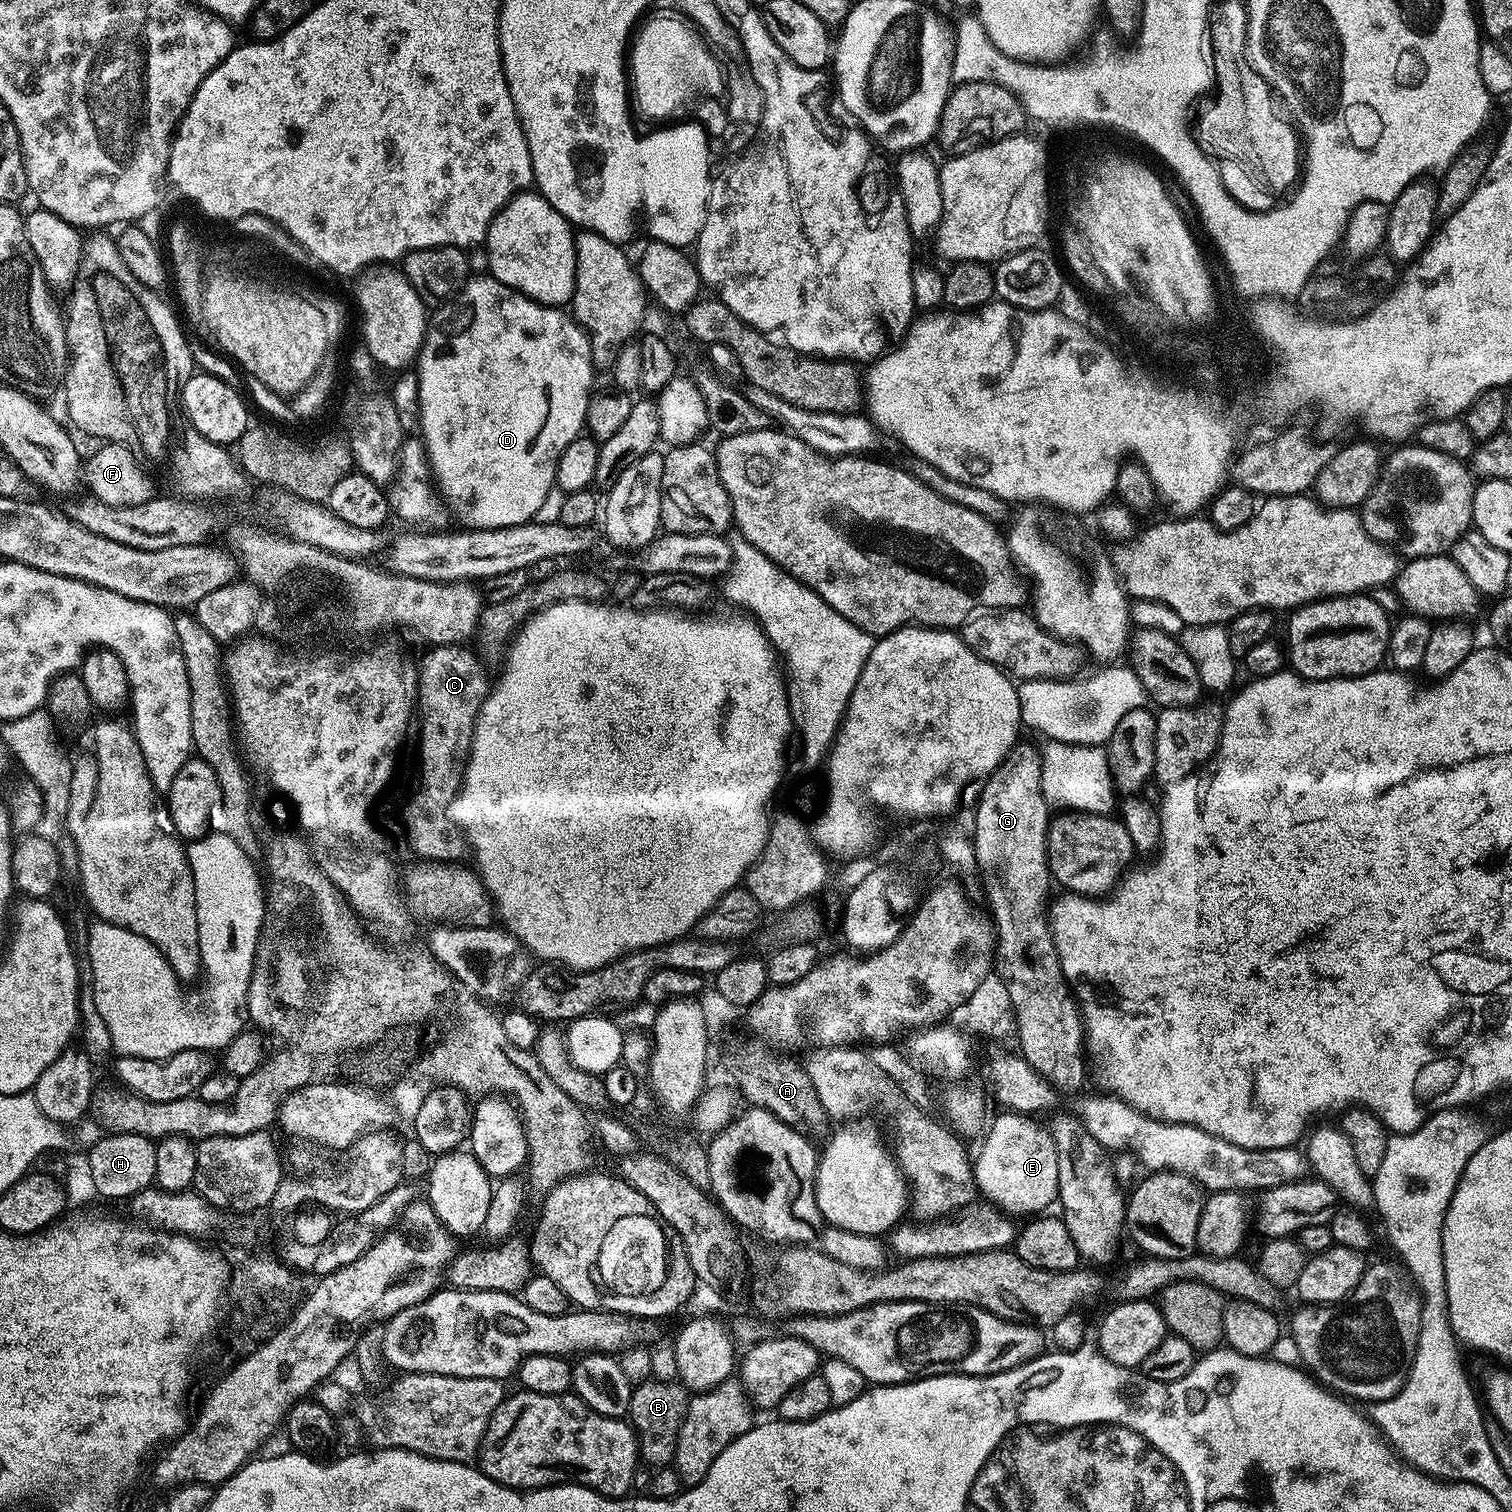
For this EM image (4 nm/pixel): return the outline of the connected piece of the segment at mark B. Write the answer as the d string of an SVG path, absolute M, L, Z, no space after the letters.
M649 1378L635 1385L630 1398L628 1416L636 1429L638 1456L648 1466L668 1466L675 1461L676 1443L682 1422L686 1418L690 1393L676 1380Z

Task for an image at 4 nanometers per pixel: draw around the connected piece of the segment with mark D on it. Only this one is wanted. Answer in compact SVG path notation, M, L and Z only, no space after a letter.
M490 274L473 275L468 283L460 289L458 295L455 297L454 303L456 303L456 305L453 306L452 313L450 313L441 324L433 323L431 327L429 327L428 332L424 336L424 344L420 347L418 367L414 372L417 376L417 382L420 384L420 429L418 432L424 441L424 448L428 452L429 460L432 463L432 473L435 481L438 483L439 489L443 492L443 495L451 501L454 508L454 503L456 503L457 510L469 520L469 525L483 526L485 528L509 528L515 524L527 524L533 519L534 515L538 513L538 508L542 506L544 500L546 500L547 492L551 490L556 483L556 467L558 466L558 458L562 458L562 450L566 450L566 446L570 446L570 442L574 442L574 438L578 438L585 431L586 410L590 406L590 398L594 395L594 387L592 388L592 364L594 365L592 342L589 333L585 332L563 307L540 304L538 301L522 295L518 290L514 290L510 286L498 282Z

